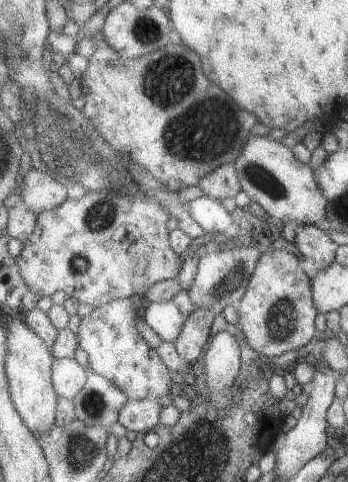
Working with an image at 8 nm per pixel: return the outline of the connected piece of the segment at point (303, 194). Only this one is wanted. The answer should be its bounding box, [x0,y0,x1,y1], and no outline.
[235,135,329,225]

